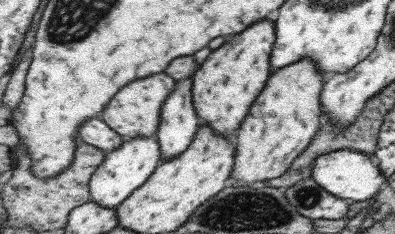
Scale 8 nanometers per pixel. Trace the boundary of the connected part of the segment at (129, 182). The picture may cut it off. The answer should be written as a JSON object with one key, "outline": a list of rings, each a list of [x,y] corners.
{"outline":[[[135,136],[135,138],[123,138],[119,148],[109,150],[103,154],[101,164],[96,166],[88,182],[88,192],[90,200],[103,208],[115,208],[119,206],[133,190],[139,188],[157,164],[161,161],[161,152],[159,144],[154,137],[145,138],[145,136]]]}

